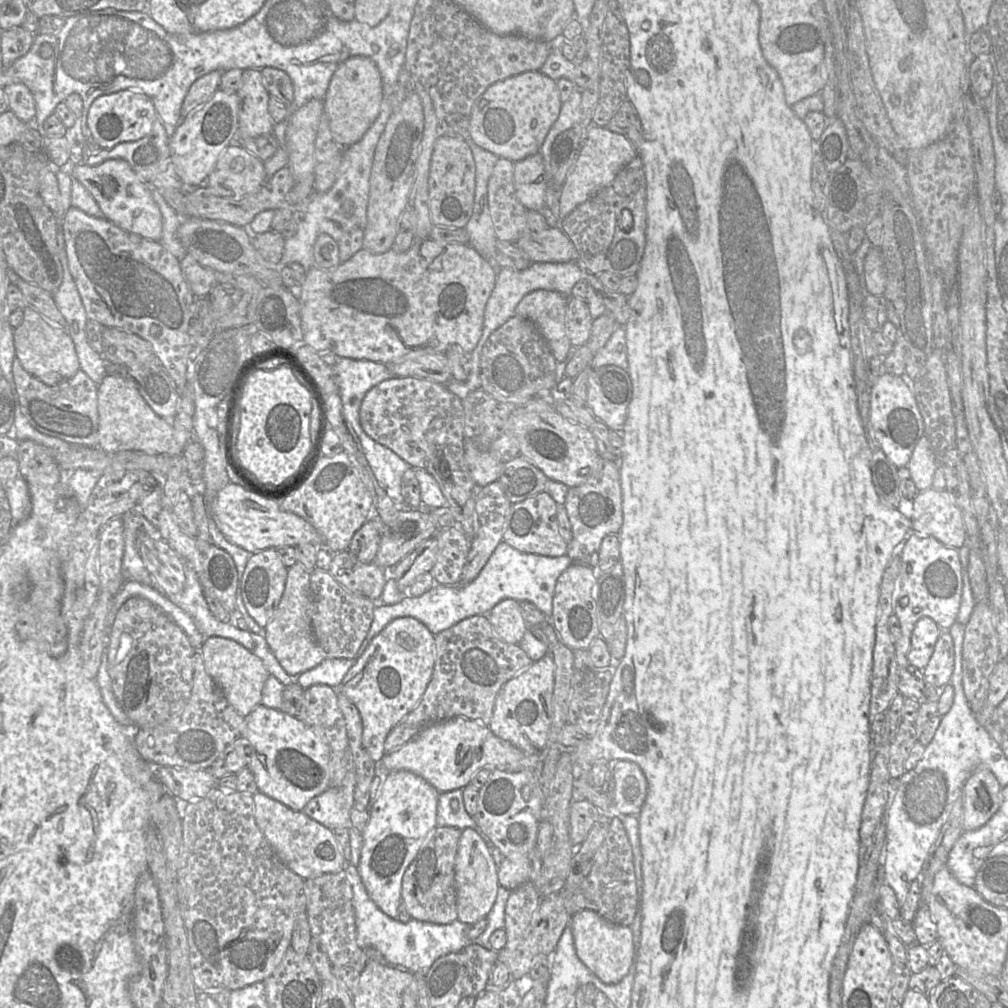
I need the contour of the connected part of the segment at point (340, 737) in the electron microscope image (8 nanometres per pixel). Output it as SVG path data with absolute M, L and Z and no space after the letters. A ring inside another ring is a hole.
M315 684L305 689L298 718L320 737L332 753L348 749L346 723L335 688Z

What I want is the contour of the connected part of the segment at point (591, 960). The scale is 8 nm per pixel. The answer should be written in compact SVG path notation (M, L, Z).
M582 910L573 915L570 927L578 958L601 982L615 984L629 973L634 958L633 933L629 926L613 924L594 911Z

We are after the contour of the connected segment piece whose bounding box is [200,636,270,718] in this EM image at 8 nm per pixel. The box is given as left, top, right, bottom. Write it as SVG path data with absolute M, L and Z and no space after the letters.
M213 636L206 638L201 649L204 665L230 705L243 717L261 704L262 690L270 675L261 659L232 639Z

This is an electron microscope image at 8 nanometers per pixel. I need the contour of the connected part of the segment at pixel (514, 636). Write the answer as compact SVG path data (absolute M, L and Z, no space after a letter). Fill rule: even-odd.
M512 598L497 603L488 613L488 618L499 638L509 644L519 644L529 629L522 615L521 603Z

